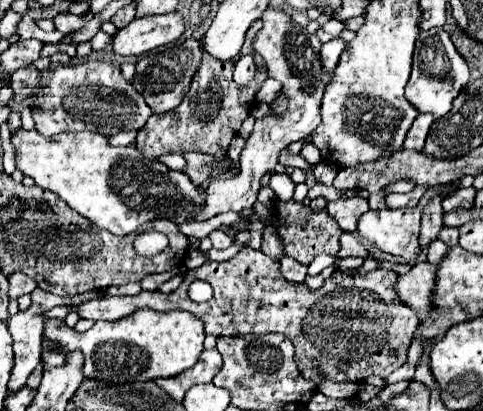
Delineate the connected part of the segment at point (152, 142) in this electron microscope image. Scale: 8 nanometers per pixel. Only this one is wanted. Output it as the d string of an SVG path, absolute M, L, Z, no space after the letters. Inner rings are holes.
M201 47L201 67L197 69L197 73L203 73L203 75L199 75L197 81L195 81L195 75L193 75L193 81L191 81L191 85L189 85L189 91L185 93L185 97L183 97L183 101L181 101L181 105L179 105L177 109L173 109L173 111L169 111L169 113L165 113L165 115L151 115L151 117L147 119L145 127L141 127L141 131L137 131L137 149L139 149L147 159L155 159L155 157L159 157L161 153L187 153L187 151L197 151L197 153L207 153L207 155L215 157L215 161L225 161L225 159L227 159L229 143L231 143L231 139L239 133L241 123L249 117L249 109L251 109L251 105L253 105L253 101L255 101L255 93L257 93L257 89L259 89L257 83L253 83L251 87L239 87L239 85L233 81L233 67L235 67L235 61L237 61L237 57L231 59L231 61L217 61L215 57L211 57L211 55Z

